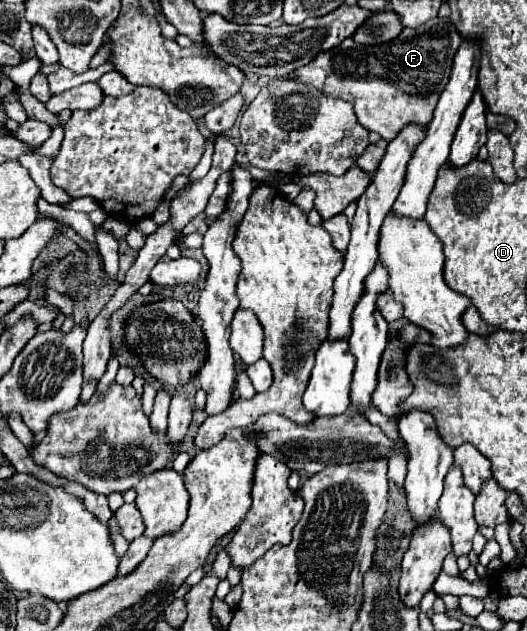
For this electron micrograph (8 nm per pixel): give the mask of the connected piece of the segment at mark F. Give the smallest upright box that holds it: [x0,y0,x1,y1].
[296,18,462,140]

